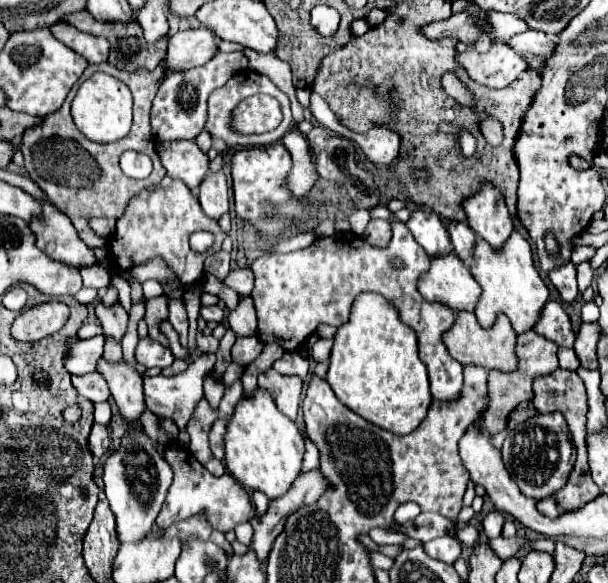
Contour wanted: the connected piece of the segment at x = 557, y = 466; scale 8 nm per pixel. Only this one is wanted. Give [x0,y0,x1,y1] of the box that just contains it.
[501,411,575,501]

